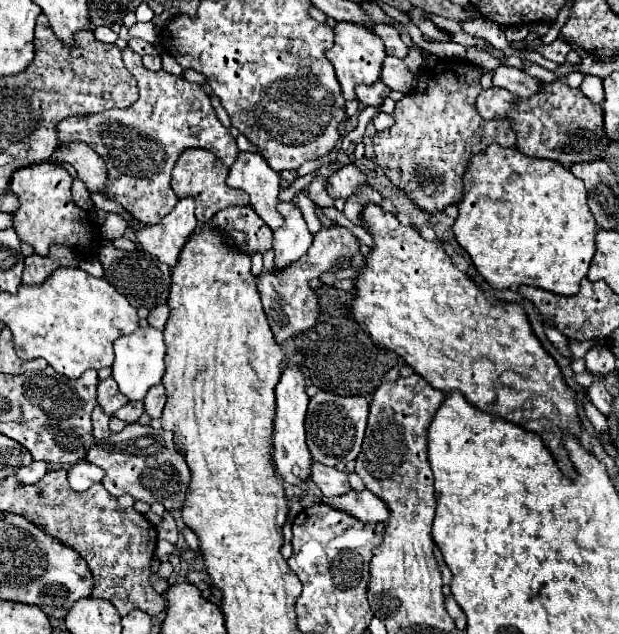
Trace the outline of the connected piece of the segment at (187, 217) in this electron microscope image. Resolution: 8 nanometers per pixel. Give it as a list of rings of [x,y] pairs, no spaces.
[[[186,196],[178,200],[174,210],[158,224],[146,226],[142,228],[142,232],[136,232],[136,240],[146,252],[156,256],[160,262],[174,266],[182,246],[196,230],[196,226],[198,220],[194,216],[194,198]]]

